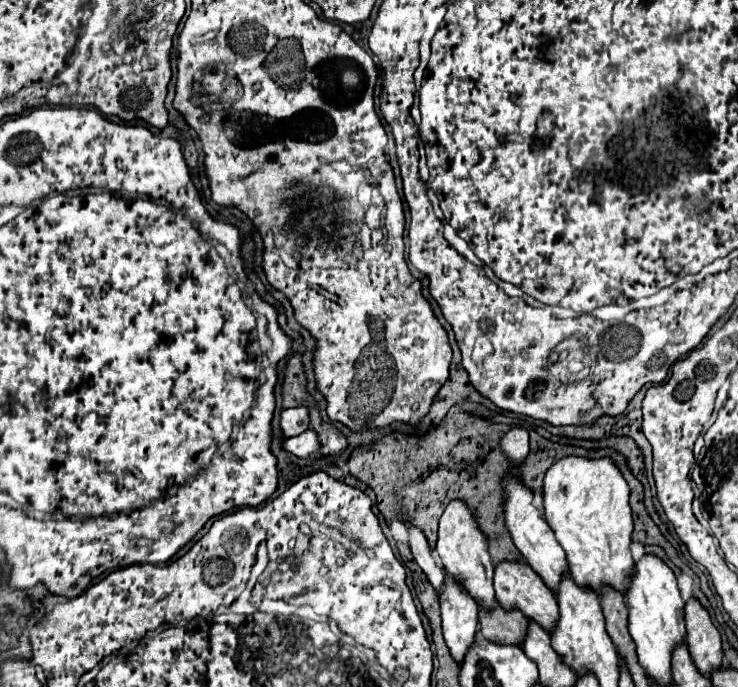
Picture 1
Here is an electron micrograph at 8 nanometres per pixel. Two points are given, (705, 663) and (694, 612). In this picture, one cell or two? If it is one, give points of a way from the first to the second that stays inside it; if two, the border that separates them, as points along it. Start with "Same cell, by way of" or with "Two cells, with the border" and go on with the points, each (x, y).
Same cell, by way of (700, 662), (705, 644)

